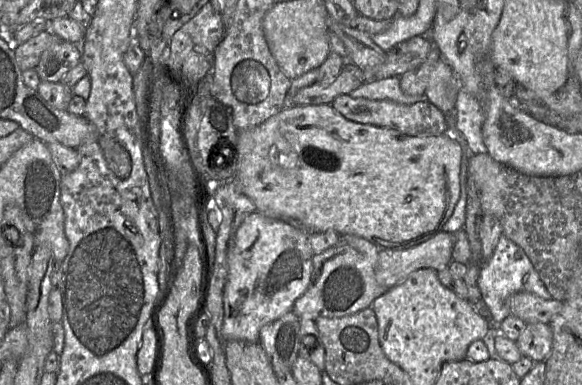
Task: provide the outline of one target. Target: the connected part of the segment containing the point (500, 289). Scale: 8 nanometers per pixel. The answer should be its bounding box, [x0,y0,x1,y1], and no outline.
[478,234,552,326]

